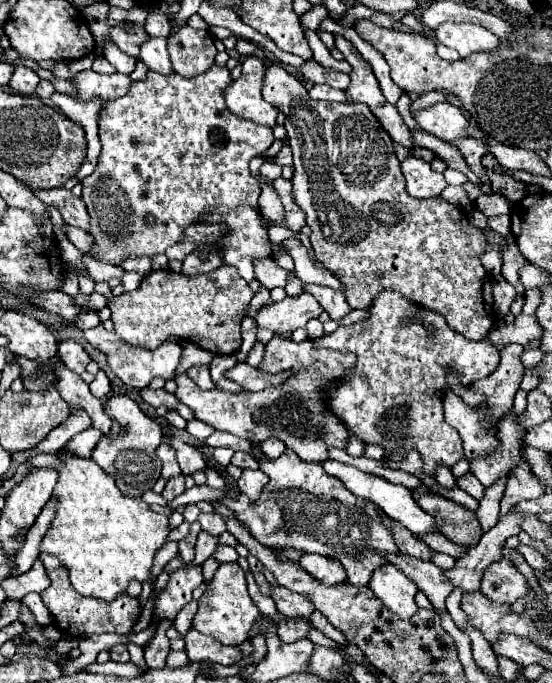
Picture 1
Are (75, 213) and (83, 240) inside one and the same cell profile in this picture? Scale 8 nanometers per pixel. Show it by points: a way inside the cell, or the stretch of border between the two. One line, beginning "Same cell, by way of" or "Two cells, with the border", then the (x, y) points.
Two cells, with the border (65, 223), (71, 224), (72, 226), (77, 226), (78, 228), (83, 228), (85, 231), (89, 231)

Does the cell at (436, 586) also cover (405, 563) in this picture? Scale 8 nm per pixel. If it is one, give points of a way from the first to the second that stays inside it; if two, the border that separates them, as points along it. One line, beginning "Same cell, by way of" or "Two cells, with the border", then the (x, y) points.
Same cell, by way of (420, 575)

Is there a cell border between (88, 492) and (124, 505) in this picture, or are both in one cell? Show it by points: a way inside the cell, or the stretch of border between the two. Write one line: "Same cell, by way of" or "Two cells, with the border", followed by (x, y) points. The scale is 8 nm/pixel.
Same cell, by way of (104, 501)

